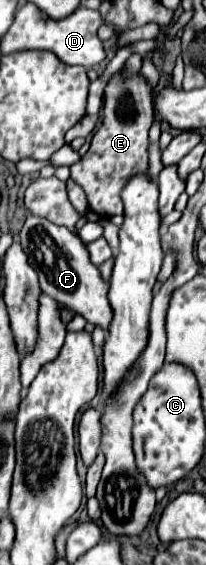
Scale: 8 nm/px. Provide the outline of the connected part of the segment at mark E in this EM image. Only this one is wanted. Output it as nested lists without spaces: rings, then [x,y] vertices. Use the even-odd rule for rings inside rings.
[[[124,71],[114,73],[112,79],[106,85],[106,91],[104,91],[104,119],[102,119],[102,125],[96,129],[88,153],[82,155],[82,159],[70,167],[72,181],[78,183],[84,189],[90,211],[94,211],[100,217],[122,215],[124,205],[122,205],[120,193],[122,193],[124,185],[134,175],[140,175],[140,173],[148,171],[148,147],[150,147],[148,129],[154,121],[154,97],[152,97],[152,93],[154,93],[154,87],[144,79],[142,73],[136,73],[132,77],[126,77]]]

